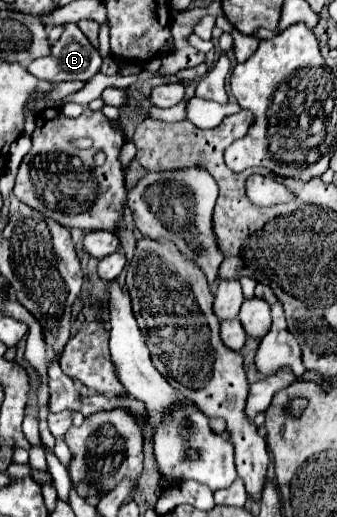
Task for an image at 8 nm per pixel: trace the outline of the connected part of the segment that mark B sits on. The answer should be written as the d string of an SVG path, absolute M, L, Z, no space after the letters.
M68 23L62 37L52 45L52 53L32 61L28 71L40 79L86 83L100 73L100 67L102 55L98 49L90 45L86 35L74 23Z

